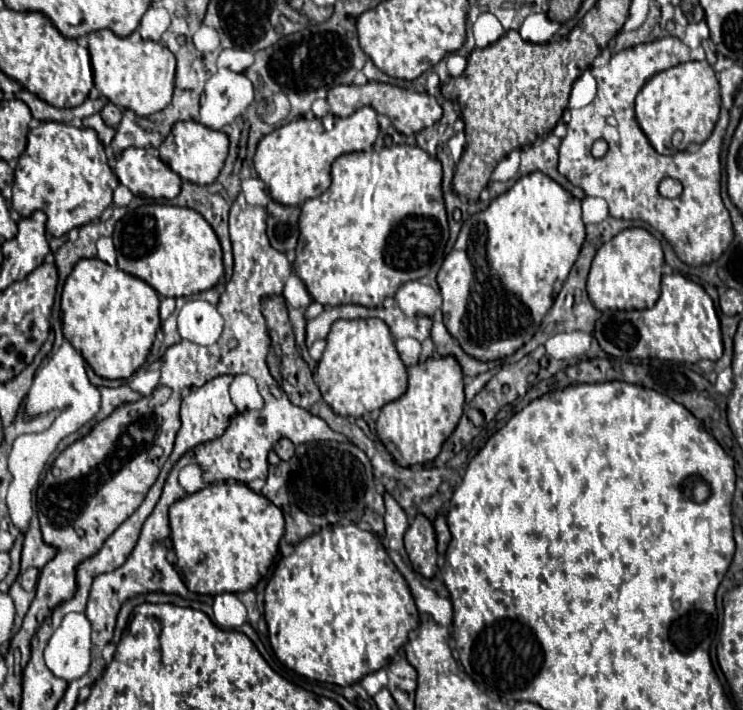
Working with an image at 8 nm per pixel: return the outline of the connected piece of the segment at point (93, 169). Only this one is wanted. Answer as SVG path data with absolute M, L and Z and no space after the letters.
M44 121L36 129L30 129L28 147L18 159L12 185L12 207L22 217L28 217L36 209L44 211L48 217L48 235L62 237L72 227L82 227L100 219L102 211L112 203L112 181L114 173L94 129Z

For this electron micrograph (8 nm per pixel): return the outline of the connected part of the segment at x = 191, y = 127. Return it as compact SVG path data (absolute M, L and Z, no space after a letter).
M178 121L170 135L160 145L160 159L176 171L184 181L192 181L198 185L210 185L216 181L218 173L224 167L224 159L228 155L228 135L222 131L214 131L210 127L202 127L198 121Z

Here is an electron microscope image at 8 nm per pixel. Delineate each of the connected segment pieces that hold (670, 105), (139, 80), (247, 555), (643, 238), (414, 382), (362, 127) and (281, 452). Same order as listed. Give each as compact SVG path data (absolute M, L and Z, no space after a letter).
M664 37L658 39L658 55L662 55L662 71L648 79L640 89L636 97L636 119L650 145L658 153L670 155L676 151L670 143L674 131L684 133L678 149L684 149L688 143L704 143L710 137L720 111L720 85L714 69L706 61L694 61L707 59L703 46L690 49L678 37Z
M110 29L92 31L88 35L88 51L94 73L94 87L110 103L134 111L138 117L148 117L164 109L172 99L176 57L160 43L146 41L134 31L128 37L118 37Z
M240 483L208 485L170 507L176 571L192 593L218 595L252 589L272 565L284 535L284 517L266 497Z
M632 227L620 231L608 243L604 243L590 267L588 295L596 309L648 309L660 297L660 277L664 267L664 253L660 241L646 229Z
M434 355L428 357L422 363L416 363L414 367L408 367L408 389L402 397L398 397L396 401L390 401L388 405L384 405L380 409L380 417L376 419L376 433L380 437L380 441L386 445L386 449L392 453L392 457L396 459L398 465L410 467L410 465L422 465L426 461L432 461L440 449L442 443L448 439L448 435L454 431L462 409L464 409L464 375L462 375L462 367L458 363L456 357L452 355Z
M362 107L344 118L329 113L323 118L296 119L260 139L254 155L254 169L274 201L296 207L330 187L330 165L336 157L370 149L379 132L376 111L372 107Z
M280 439L278 445L274 447L274 451L276 451L276 455L278 455L282 461L288 461L288 459L294 455L294 445L292 445L290 439Z

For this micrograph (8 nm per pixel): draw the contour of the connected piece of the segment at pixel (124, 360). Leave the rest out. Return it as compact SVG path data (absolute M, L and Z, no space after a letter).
M80 259L68 275L62 289L62 331L64 337L82 353L96 375L104 379L128 379L146 363L156 331L160 329L158 293L142 279L124 273L118 267L102 263L100 259Z

